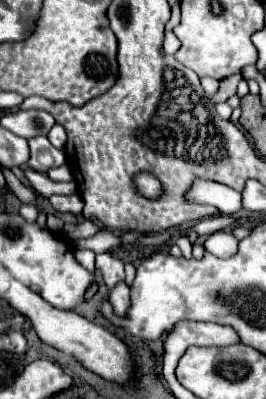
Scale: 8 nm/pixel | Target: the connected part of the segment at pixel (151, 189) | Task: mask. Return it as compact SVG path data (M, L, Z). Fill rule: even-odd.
M141 174L141 176L135 176L135 186L139 188L139 192L147 198L157 198L161 194L161 186L159 186L159 180L151 174Z

